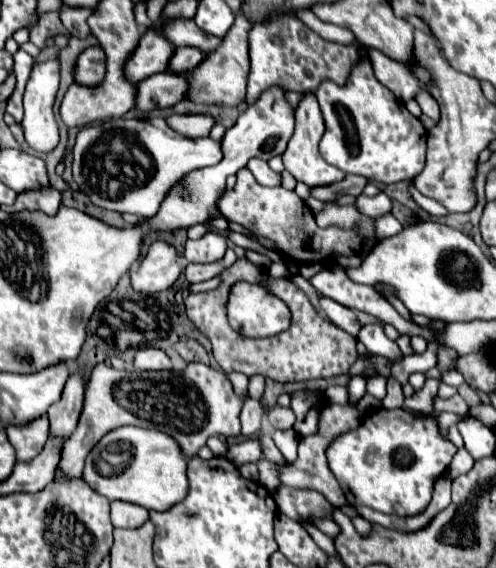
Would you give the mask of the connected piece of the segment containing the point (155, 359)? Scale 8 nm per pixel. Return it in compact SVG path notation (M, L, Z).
M146 348L136 352L134 366L138 370L172 370L172 362L164 350Z

